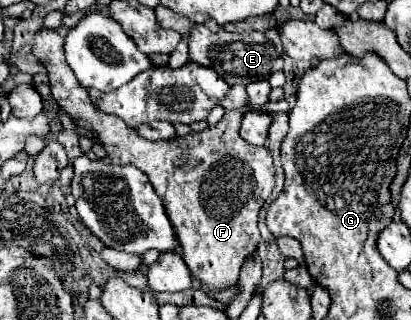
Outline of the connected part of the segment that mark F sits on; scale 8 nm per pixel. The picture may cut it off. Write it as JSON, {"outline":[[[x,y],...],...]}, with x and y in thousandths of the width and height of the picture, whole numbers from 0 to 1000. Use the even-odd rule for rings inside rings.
{"outline":[[[100,84],[75,147],[80,172],[114,209],[139,328],[168,359],[187,359],[192,397],[231,403],[275,516],[328,516],[358,541],[426,709],[440,797],[489,891],[533,909],[577,884],[591,816],[620,791],[635,753],[625,709],[630,653],[669,584],[655,466],[620,459],[582,422],[586,372],[601,341],[552,347],[528,391],[509,391],[484,416],[465,409],[450,428],[431,422],[431,434],[358,441],[328,422],[294,372],[226,334],[212,278],[187,259],[178,216],[158,191],[153,141],[158,116],[134,91]]]}

